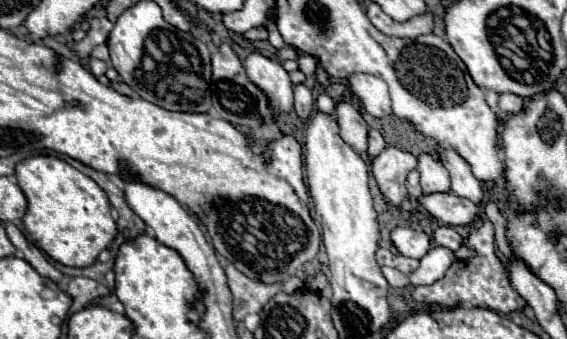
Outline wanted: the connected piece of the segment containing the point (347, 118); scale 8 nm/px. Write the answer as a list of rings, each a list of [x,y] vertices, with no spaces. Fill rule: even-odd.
[[[339,101],[335,115],[337,115],[343,141],[351,145],[357,153],[367,151],[367,123],[361,111],[349,101]]]

